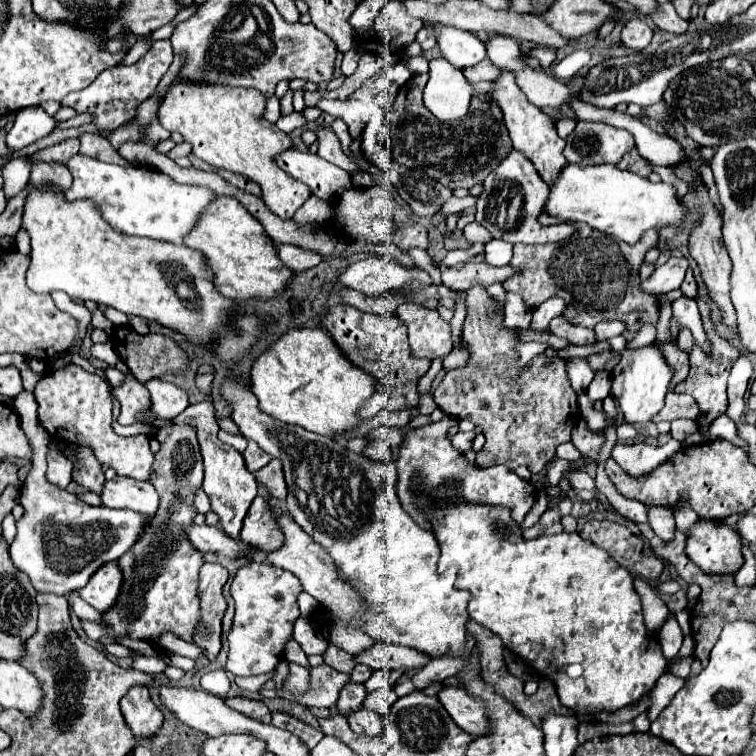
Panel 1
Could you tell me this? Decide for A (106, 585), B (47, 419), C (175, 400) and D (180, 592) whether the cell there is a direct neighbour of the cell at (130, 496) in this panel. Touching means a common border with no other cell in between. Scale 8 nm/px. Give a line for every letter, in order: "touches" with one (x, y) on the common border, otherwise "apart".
A: apart
B: touches (132, 478)
C: apart
D: touches (158, 496)

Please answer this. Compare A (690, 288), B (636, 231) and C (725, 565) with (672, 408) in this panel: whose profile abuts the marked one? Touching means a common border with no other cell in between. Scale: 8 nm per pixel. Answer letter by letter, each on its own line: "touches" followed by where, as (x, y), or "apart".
A: apart
B: apart
C: apart

